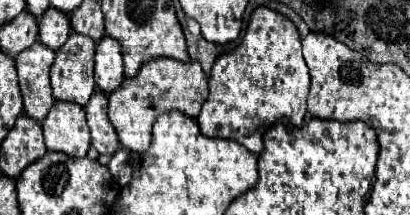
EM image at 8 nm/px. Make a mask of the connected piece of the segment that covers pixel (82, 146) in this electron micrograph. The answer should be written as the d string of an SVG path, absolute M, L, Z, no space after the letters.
M55 100L41 126L47 150L63 152L73 158L81 158L87 154L91 146L91 136L85 122L83 106Z

